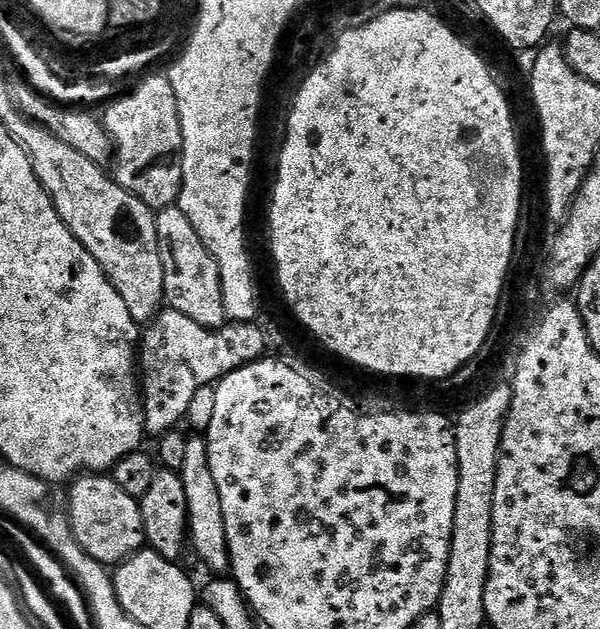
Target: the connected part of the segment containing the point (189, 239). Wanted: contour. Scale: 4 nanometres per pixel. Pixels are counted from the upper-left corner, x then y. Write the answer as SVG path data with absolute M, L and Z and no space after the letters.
M176 204L158 211L155 223L161 264L165 268L164 299L183 298L183 303L178 307L181 316L189 316L189 320L197 320L197 324L212 328L224 325L228 317L221 296L221 272L209 248L205 248L201 236L197 236L193 224L189 224L189 216L185 216L185 212L181 212Z

